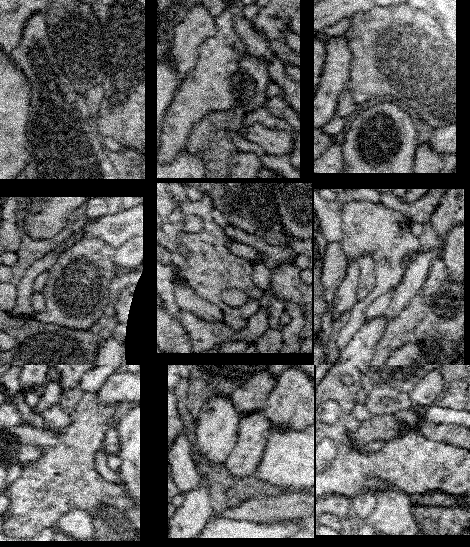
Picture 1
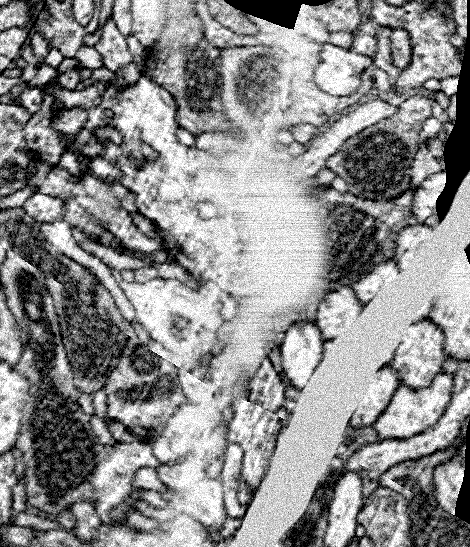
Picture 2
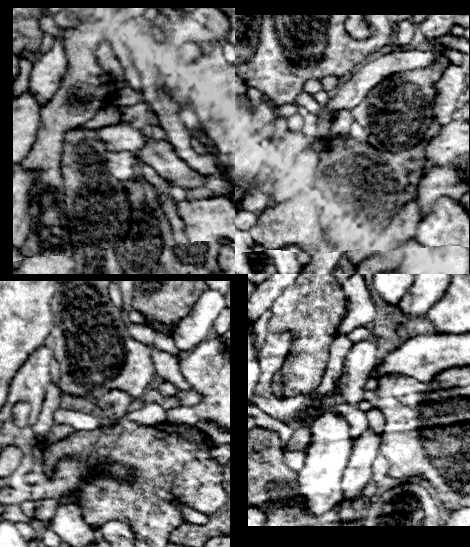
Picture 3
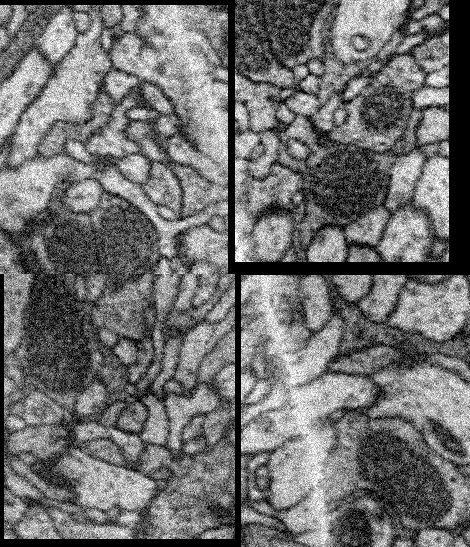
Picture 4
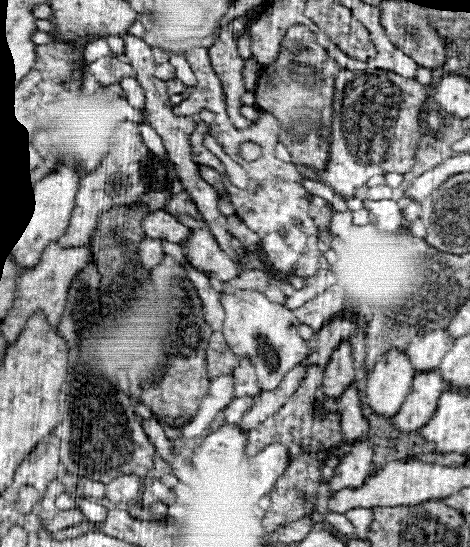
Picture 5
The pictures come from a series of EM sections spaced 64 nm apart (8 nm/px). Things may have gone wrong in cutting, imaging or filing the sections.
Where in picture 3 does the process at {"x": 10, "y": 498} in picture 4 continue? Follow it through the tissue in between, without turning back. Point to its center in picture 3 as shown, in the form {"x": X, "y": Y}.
{"x": 47, "y": 510}

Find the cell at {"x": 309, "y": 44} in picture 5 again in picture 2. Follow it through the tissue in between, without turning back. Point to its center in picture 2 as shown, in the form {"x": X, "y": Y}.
{"x": 183, "y": 62}

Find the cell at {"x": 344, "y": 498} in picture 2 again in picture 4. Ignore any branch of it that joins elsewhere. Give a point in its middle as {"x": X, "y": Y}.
{"x": 323, "y": 348}

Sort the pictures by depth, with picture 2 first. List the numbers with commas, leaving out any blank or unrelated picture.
2, 3, 5, 1, 4

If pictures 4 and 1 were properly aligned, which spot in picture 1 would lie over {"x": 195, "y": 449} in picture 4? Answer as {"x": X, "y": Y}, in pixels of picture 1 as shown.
{"x": 50, "y": 426}

